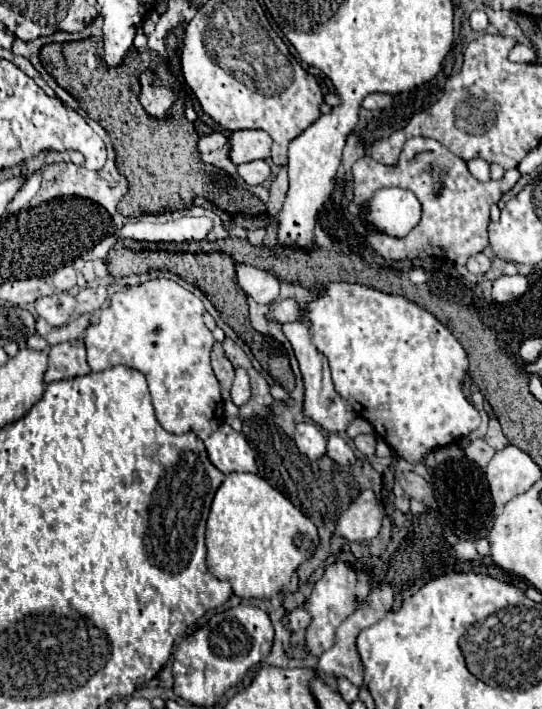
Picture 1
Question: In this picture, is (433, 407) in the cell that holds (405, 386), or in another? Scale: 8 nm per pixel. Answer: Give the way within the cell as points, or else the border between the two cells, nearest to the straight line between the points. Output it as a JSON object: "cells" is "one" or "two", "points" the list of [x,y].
{"cells":"one","points":[[419,396]]}

